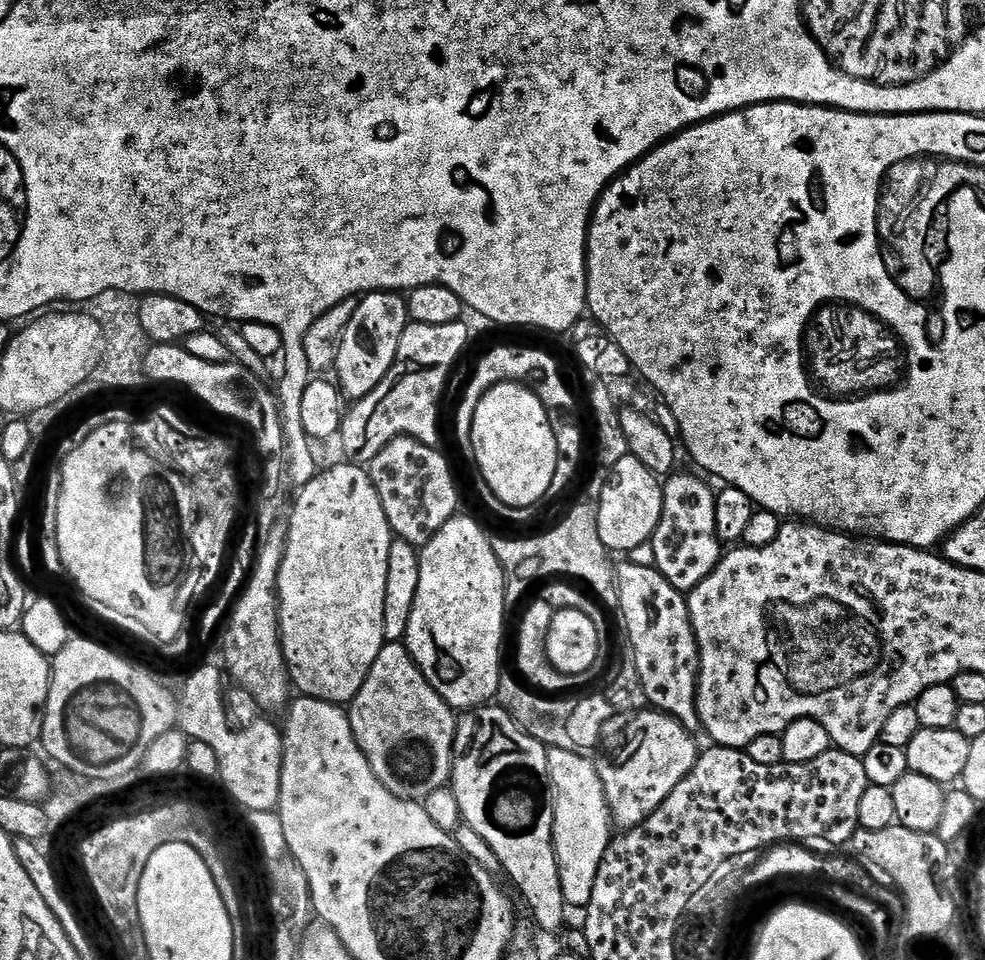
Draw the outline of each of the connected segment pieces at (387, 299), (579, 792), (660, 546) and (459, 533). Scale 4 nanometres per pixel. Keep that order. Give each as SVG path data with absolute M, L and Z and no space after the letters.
M367 293L343 334L334 370L338 387L345 399L358 401L370 394L386 376L397 358L398 342L409 324L407 299L401 293Z
M548 748L548 765L550 766L550 778L552 779L552 792L556 796L554 802L554 840L564 840L564 862L558 862L558 866L564 866L560 872L560 881L566 890L566 900L569 905L576 908L587 909L591 905L591 891L594 880L598 875L599 866L602 864L603 855L614 836L614 821L608 810L608 799L604 793L599 767L588 761L587 755L571 752L565 748Z
M673 471L672 475L663 481L662 514L650 541L654 550L654 567L660 571L662 578L666 578L666 582L670 582L674 590L691 594L720 565L722 541L719 538L715 517L717 493L707 484L709 481L703 475L695 471L692 471L693 473L680 471Z
M457 514L450 518L450 522L446 522L446 526L438 529L434 534L434 538L430 538L428 543L419 549L419 554L418 594L414 594L414 610L410 610L410 626L406 637L408 653L412 655L414 662L430 682L432 689L445 700L449 708L453 710L471 710L487 705L497 699L500 690L500 678L502 675L502 669L500 669L500 647L504 644L504 596L506 597L504 568L500 564L500 559L494 554L492 540L490 536L484 533L483 526L474 517Z

